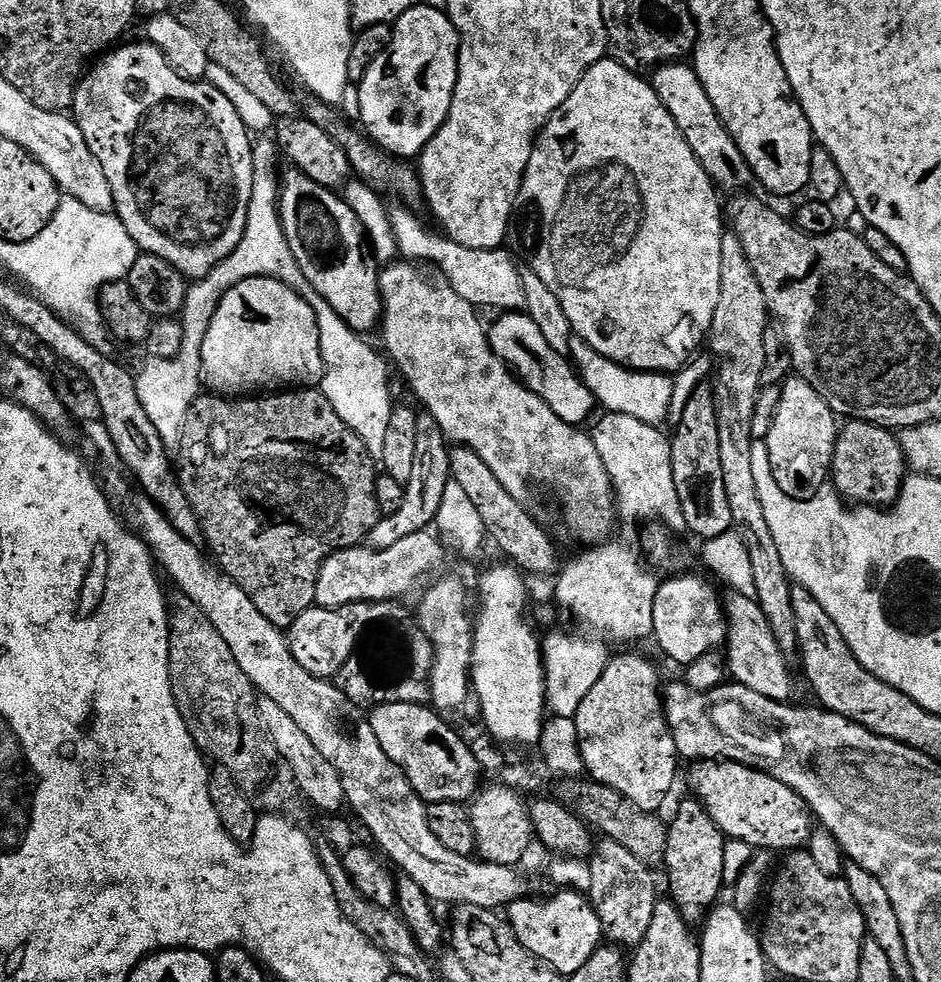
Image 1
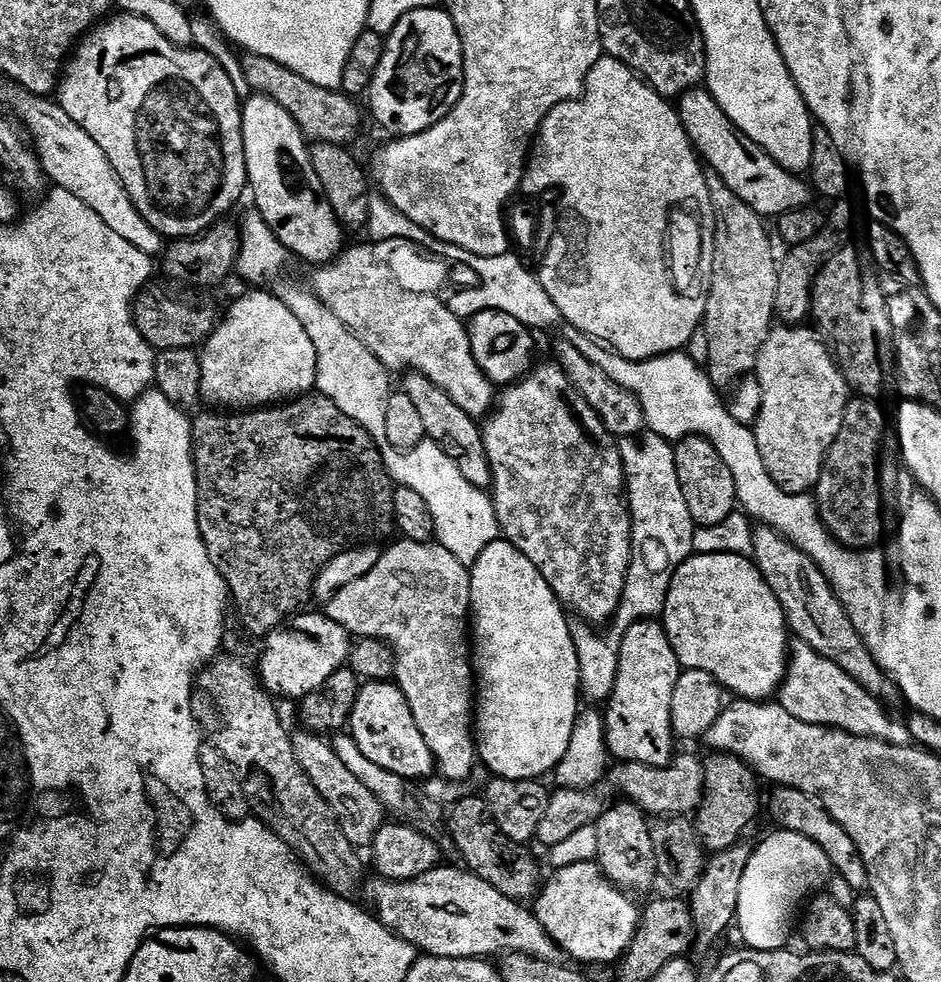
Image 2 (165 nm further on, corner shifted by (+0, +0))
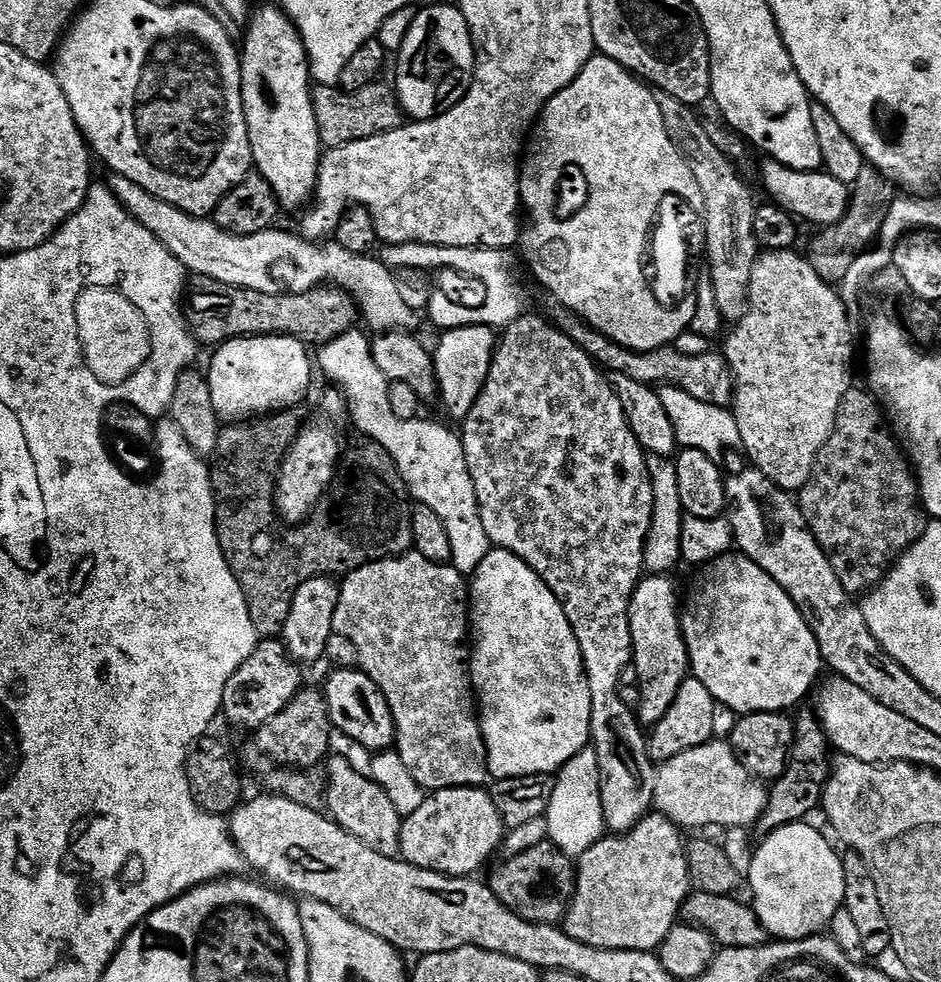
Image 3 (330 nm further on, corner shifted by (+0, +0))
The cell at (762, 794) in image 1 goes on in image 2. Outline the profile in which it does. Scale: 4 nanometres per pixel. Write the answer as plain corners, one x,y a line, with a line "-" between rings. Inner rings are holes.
776,786
771,789
772,792
772,816
777,820
779,827
785,832
802,834
802,838
810,838
818,847
824,851
829,865
834,872
846,878
850,886
855,890
864,890
868,888
868,875
866,866
850,838
836,822
830,818
829,814
820,804
811,800
806,794
802,794
797,788
785,788

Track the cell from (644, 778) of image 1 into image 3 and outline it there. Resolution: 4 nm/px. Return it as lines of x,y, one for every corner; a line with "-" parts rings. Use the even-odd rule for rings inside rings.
648,574
637,584
630,610
628,611
628,625
632,635
632,664
635,667
640,683
640,708
638,704
638,715
640,723
644,726
654,726
670,710
678,690
684,680
689,679
690,669
688,667
688,651
684,635
680,629
680,613
682,611
681,601
676,601
676,588
672,585
673,577
668,574

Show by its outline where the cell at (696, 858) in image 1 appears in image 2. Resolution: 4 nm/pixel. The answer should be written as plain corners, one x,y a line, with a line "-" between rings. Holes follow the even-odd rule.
713,751
708,755
712,756
703,757
702,760
704,765
704,796
700,800
699,808
694,813
694,823
700,844
705,853
711,854
741,843
742,836
740,836
740,832
747,830
748,823
755,818
756,810
760,806
760,800
756,795
760,792
761,781
749,764
745,764
736,756
731,756
729,752

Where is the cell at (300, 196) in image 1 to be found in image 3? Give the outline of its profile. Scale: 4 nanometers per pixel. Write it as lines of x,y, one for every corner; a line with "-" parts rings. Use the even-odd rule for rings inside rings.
276,6
258,8
251,13
247,21
240,57
242,102
252,147
252,162
255,171
266,178
270,186
274,186
274,194
278,198
281,209
300,207
303,209
313,199
322,159
318,122
312,105
313,85
310,83
308,55
300,40
300,32
283,10

